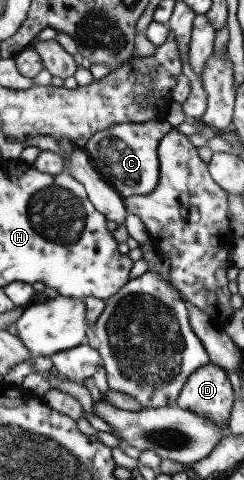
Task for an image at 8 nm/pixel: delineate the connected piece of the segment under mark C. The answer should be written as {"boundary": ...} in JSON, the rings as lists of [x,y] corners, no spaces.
{"boundary":[[[159,119],[134,124],[119,123],[93,133],[81,149],[89,157],[97,174],[121,197],[145,195],[157,186],[157,146],[171,128],[168,122]]]}

